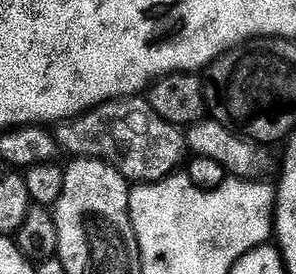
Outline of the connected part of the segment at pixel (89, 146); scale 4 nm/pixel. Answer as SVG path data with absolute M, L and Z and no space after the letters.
M123 97L101 103L97 109L77 116L73 121L63 122L57 128L56 138L63 152L71 151L74 157L103 159L134 185L159 183L175 174L188 155L185 134L161 119L142 97Z

